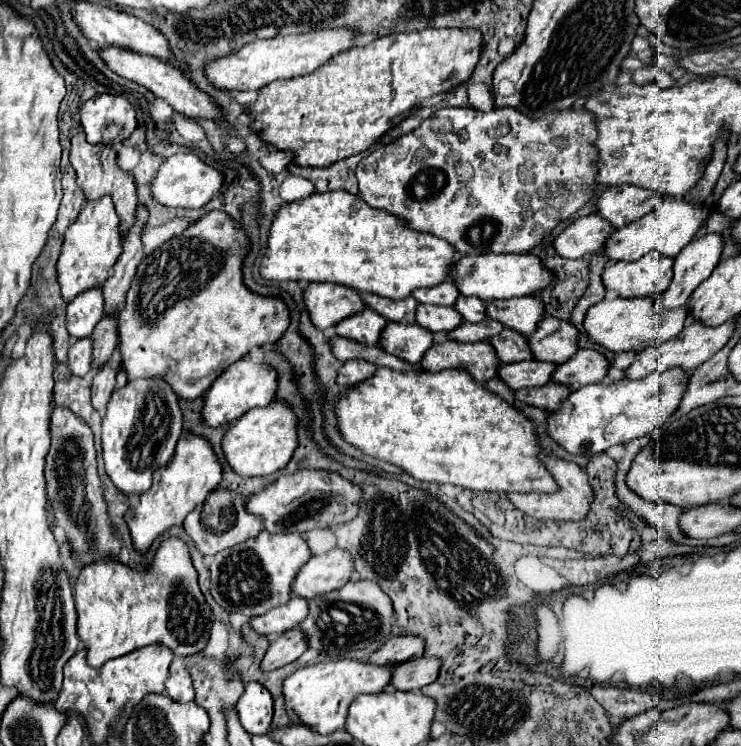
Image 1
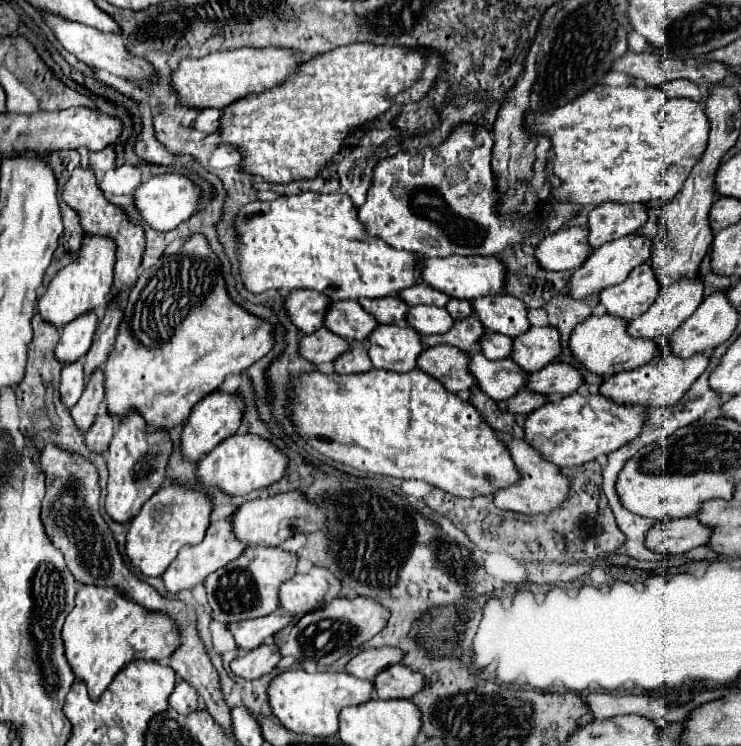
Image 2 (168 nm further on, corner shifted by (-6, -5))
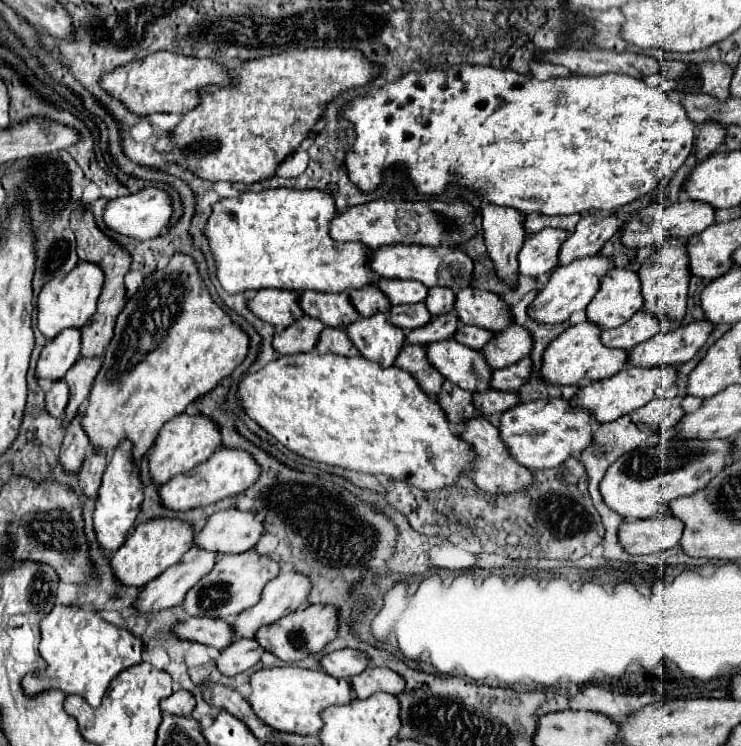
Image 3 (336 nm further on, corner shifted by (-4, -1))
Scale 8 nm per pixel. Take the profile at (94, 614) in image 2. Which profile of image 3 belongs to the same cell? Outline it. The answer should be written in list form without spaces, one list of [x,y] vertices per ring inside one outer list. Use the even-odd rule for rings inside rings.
[[[54,606],[42,622],[40,654],[46,668],[26,674],[22,680],[22,690],[28,698],[46,690],[64,690],[66,694],[82,696],[92,708],[96,708],[100,706],[110,680],[118,672],[142,662],[142,642],[126,628],[106,622],[92,608]]]

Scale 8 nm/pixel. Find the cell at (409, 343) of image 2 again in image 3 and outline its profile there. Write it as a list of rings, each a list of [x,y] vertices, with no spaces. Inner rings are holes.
[[[386,314],[358,318],[348,326],[348,338],[364,358],[382,366],[392,366],[396,354],[406,342],[404,332],[388,322]]]

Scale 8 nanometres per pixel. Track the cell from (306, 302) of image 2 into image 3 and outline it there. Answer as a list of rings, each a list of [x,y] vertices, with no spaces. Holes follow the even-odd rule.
[[[258,290],[254,298],[246,302],[248,310],[256,314],[260,320],[272,324],[276,330],[288,326],[288,322],[294,322],[294,318],[300,318],[300,306],[296,306],[296,294],[290,290]]]

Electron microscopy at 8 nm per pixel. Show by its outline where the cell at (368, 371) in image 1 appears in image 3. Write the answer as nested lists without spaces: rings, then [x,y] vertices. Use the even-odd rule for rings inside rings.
[[[324,328],[320,332],[316,350],[320,354],[340,354],[340,356],[360,356],[360,352],[352,346],[352,342],[348,342],[346,338],[346,330],[336,330],[336,328]]]

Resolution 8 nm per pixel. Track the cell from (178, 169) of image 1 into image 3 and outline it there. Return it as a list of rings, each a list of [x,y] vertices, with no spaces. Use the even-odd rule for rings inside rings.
[[[144,188],[144,190],[136,192],[136,194],[110,200],[106,204],[102,220],[104,220],[106,228],[116,232],[116,234],[136,238],[136,240],[150,240],[150,238],[156,238],[168,226],[170,214],[172,214],[170,196],[166,192],[162,192],[162,190],[158,190],[158,188]]]

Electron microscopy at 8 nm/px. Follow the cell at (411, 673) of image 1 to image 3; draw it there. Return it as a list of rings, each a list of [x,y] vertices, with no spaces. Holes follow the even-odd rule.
[[[368,668],[350,680],[354,698],[368,698],[374,692],[400,694],[404,690],[404,680],[388,668]]]

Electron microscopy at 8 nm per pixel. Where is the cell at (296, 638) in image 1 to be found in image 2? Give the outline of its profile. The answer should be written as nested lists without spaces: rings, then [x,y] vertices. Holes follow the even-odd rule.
[[[266,640],[260,648],[252,650],[250,654],[246,656],[238,656],[230,668],[236,676],[240,678],[246,678],[246,680],[254,680],[254,678],[260,678],[268,672],[272,672],[278,662],[280,662],[282,654],[280,654],[280,648],[274,640]]]

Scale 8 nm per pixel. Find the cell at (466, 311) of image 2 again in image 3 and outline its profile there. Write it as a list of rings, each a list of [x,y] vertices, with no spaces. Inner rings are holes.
[[[436,286],[436,288],[428,288],[428,296],[426,296],[426,300],[424,300],[424,304],[426,304],[426,308],[428,308],[428,312],[432,314],[432,316],[436,316],[436,314],[446,314],[446,312],[450,312],[452,310],[452,306],[454,306],[454,292],[450,290],[450,288],[440,288],[440,286]]]

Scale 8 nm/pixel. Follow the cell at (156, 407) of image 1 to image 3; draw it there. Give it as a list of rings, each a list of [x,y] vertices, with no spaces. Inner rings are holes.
[[[122,442],[108,460],[104,480],[98,490],[96,510],[92,516],[96,540],[98,540],[100,548],[104,550],[106,558],[110,558],[112,552],[116,552],[124,544],[128,532],[134,528],[134,520],[140,512],[140,504],[142,504],[142,486],[140,486],[140,478],[138,478],[138,468],[132,458],[132,444]]]

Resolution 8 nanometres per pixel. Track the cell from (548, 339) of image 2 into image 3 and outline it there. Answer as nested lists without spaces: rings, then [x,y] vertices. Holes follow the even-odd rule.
[[[510,324],[506,330],[496,332],[490,342],[480,350],[492,370],[510,366],[520,358],[530,356],[532,352],[532,338],[530,332],[520,328],[518,324]]]

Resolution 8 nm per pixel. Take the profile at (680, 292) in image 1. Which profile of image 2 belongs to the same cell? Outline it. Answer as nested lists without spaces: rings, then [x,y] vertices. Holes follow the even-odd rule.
[[[682,278],[666,288],[666,296],[656,302],[636,320],[630,322],[628,332],[640,338],[658,338],[672,334],[704,300],[704,280]]]

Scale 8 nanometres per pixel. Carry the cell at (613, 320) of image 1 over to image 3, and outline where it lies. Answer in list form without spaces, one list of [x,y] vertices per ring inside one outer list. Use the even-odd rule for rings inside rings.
[[[588,322],[566,328],[544,350],[540,378],[552,386],[576,386],[584,378],[602,380],[602,378],[608,378],[608,376],[616,374],[618,370],[622,370],[624,368],[624,354],[628,354],[628,352],[606,348],[600,342],[600,332],[602,330],[596,330],[596,326],[588,326]]]

